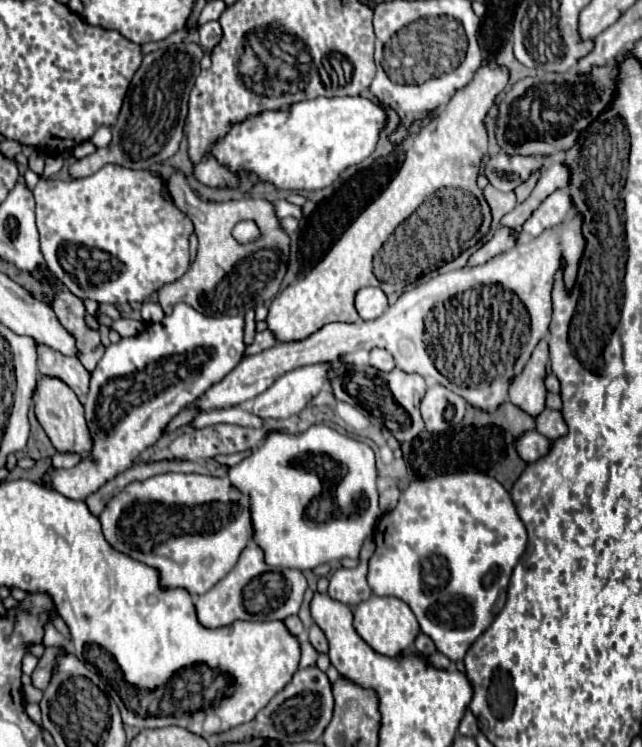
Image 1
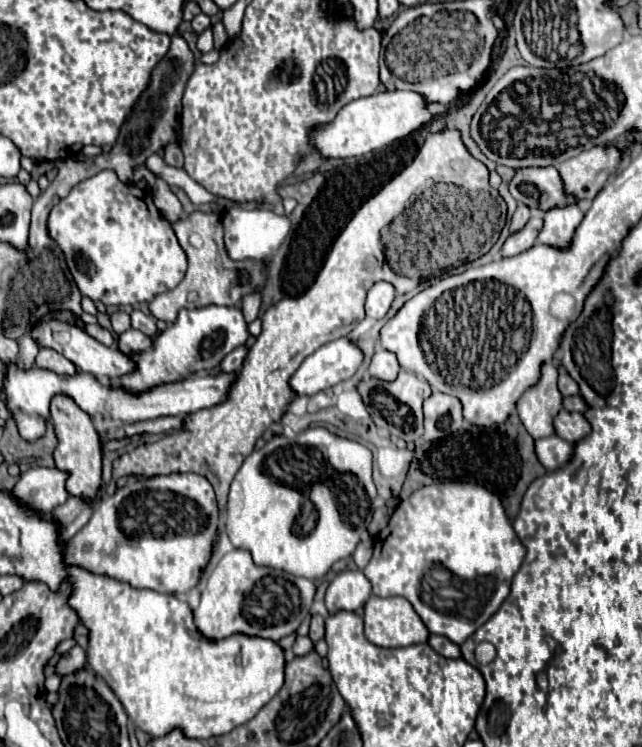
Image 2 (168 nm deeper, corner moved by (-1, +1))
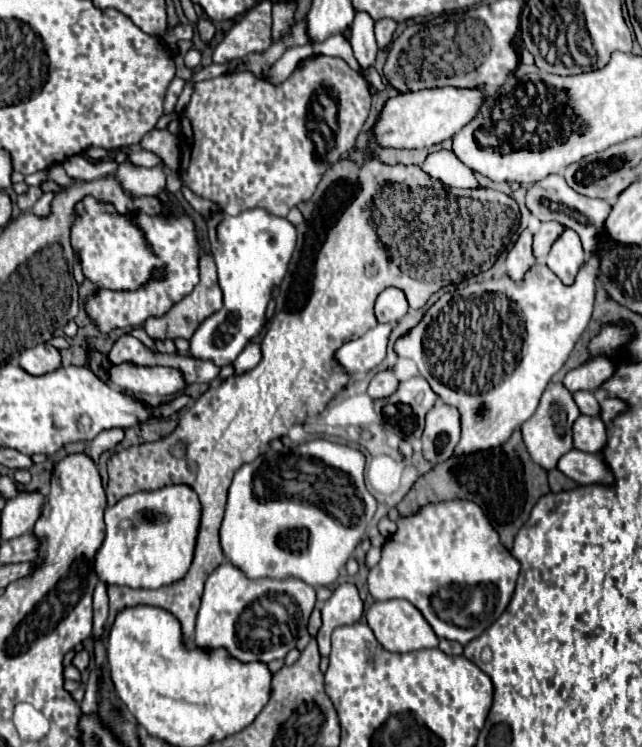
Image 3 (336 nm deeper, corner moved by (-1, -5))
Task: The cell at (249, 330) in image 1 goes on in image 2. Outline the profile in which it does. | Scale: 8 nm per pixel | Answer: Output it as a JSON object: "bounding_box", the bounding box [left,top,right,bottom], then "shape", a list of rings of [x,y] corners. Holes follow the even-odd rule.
{"bounding_box":[242,289,262,323],"shape":[[[256,289],[254,293],[250,293],[250,295],[246,295],[246,297],[242,299],[242,309],[244,309],[246,323],[252,323],[252,321],[259,316],[261,304],[262,291],[260,291],[260,289]]]}

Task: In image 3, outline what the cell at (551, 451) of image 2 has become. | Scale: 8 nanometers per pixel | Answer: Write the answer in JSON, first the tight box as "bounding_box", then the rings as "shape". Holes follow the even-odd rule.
{"bounding_box":[556,449,612,485],"shape":[[[578,449],[568,451],[558,459],[556,465],[566,477],[574,479],[580,485],[590,485],[590,483],[612,483],[610,469],[602,463],[600,455],[594,453],[584,453]]]}

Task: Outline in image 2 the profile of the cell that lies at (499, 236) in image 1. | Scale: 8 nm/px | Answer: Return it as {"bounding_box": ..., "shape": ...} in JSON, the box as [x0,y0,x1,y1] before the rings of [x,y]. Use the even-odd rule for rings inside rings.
{"bounding_box":[504,215,542,257],"shape":[[[534,215],[524,229],[520,229],[518,233],[512,233],[506,243],[504,243],[504,257],[512,257],[518,255],[526,249],[530,249],[536,243],[536,237],[542,229],[542,215]]]}

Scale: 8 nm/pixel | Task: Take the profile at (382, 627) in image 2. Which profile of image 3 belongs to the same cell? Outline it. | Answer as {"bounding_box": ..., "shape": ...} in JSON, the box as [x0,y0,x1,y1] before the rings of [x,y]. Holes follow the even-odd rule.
{"bounding_box":[366,599,438,653],"shape":[[[390,599],[390,601],[376,601],[366,611],[368,625],[372,633],[376,635],[378,643],[394,653],[408,653],[418,649],[432,649],[438,645],[438,637],[432,631],[432,627],[426,623],[422,613],[406,599]]]}

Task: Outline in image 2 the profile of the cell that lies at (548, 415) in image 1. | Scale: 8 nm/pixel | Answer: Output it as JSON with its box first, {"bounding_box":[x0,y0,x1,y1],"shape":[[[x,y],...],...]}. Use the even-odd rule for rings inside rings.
{"bounding_box":[554,411,590,443],"shape":[[[560,411],[554,419],[556,435],[566,439],[568,443],[578,443],[582,437],[590,433],[590,423],[586,421],[584,413],[570,413],[570,411]]]}

